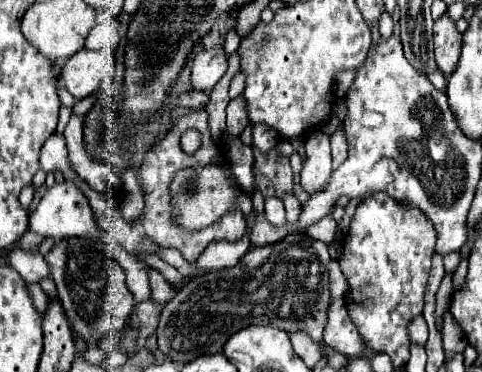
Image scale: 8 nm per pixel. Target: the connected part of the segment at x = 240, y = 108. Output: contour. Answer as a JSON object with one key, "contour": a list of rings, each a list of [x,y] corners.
{"contour":[[[242,95],[230,99],[226,111],[228,111],[228,119],[226,119],[228,131],[230,131],[232,135],[240,135],[240,133],[250,125],[248,115],[246,115],[246,99],[244,99]]]}

